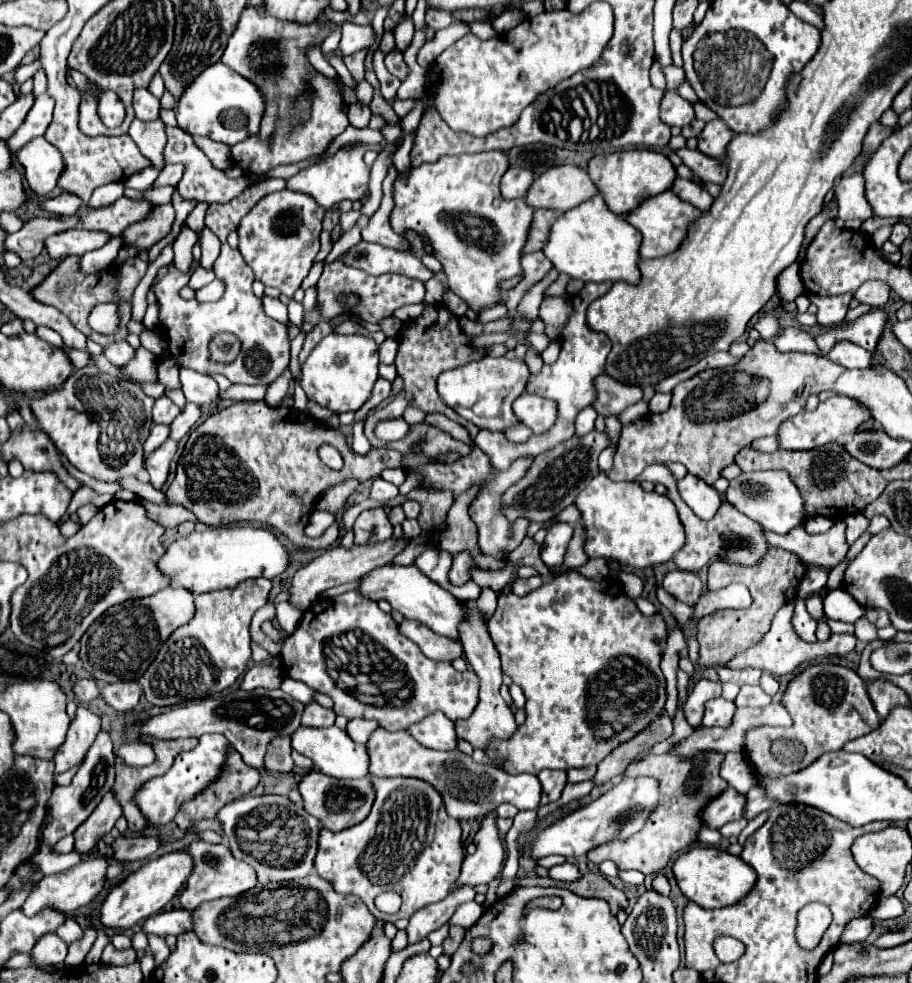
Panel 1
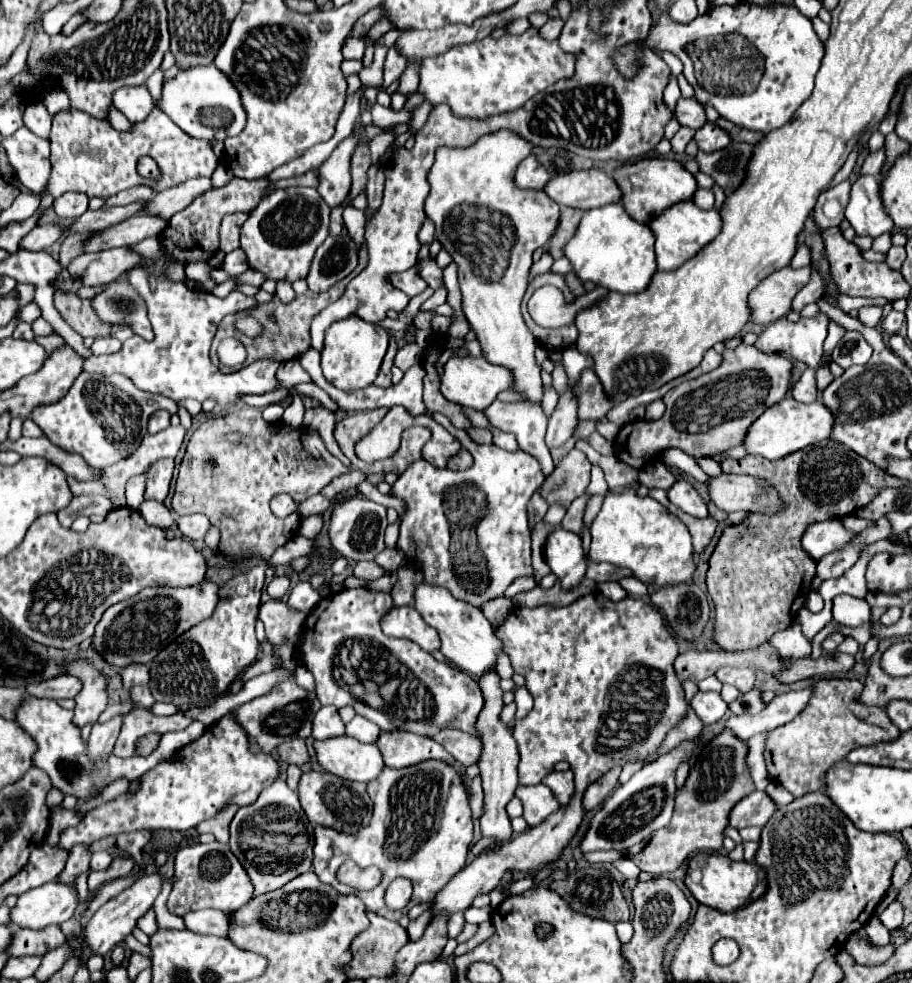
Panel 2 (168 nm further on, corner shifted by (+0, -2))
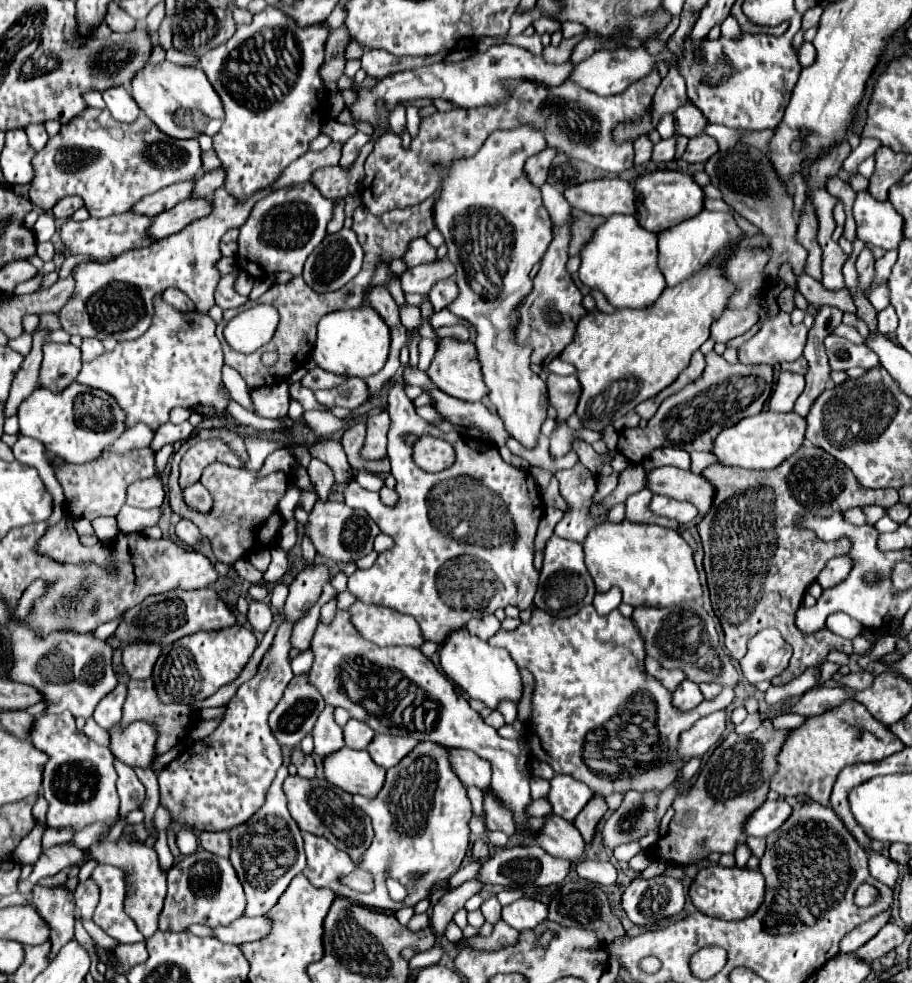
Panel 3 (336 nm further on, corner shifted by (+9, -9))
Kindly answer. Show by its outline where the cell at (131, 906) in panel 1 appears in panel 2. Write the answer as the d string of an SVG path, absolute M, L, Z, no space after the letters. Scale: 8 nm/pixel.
M155 873L153 875L143 875L129 889L125 889L123 893L119 893L117 897L113 897L109 903L105 903L87 921L87 925L83 929L83 943L89 947L89 951L93 955L107 955L109 951L113 951L127 935L131 935L133 927L137 925L137 919L141 915L145 915L153 907L159 891L161 891L161 877L155 875Z

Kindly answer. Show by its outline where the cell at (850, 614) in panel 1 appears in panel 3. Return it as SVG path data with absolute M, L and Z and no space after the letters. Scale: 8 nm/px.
M836 612L836 614L830 614L828 620L826 620L826 628L832 630L834 634L842 636L842 638L854 638L860 634L862 630L862 624L858 624L854 618L850 618L848 614L844 612Z

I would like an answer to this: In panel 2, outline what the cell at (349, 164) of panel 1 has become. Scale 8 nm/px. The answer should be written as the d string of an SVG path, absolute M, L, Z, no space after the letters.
M349 135L327 159L327 163L323 163L319 167L319 187L317 191L323 195L325 203L335 209L341 207L347 201L349 189L351 189L351 173L349 173L349 161L351 161L351 153L355 149L355 145L363 139L361 137L353 137Z

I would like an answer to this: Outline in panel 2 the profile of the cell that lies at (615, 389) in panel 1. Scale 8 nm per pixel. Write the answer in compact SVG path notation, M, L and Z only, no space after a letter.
M585 369L581 373L573 393L579 405L579 419L603 419L611 409L611 401L607 399L593 369Z

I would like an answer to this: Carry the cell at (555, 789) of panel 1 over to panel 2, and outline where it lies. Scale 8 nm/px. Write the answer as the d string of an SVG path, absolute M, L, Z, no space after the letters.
M553 771L543 779L543 785L547 785L553 795L557 797L557 801L561 805L569 805L571 803L571 795L575 793L575 783L573 783L573 773L571 771Z

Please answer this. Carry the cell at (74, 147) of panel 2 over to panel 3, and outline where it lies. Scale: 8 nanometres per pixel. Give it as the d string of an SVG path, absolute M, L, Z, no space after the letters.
M86 108L82 114L62 124L60 132L36 154L36 176L28 196L34 206L46 212L66 196L80 196L90 216L102 218L122 214L140 198L170 184L196 180L200 166L202 150L198 140L170 138L144 114L132 124L120 124L108 110Z

